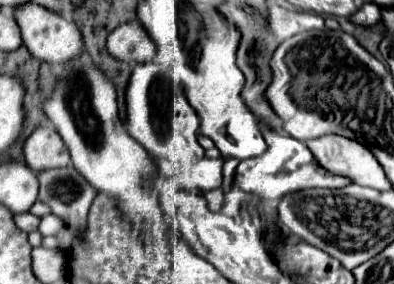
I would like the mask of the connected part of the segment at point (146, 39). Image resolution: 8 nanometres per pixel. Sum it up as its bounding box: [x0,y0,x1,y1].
[108,20,156,64]

